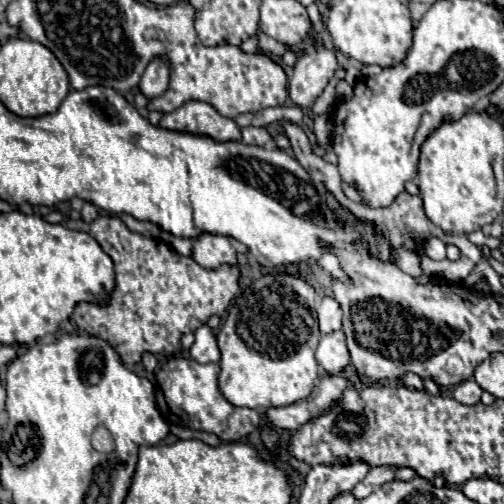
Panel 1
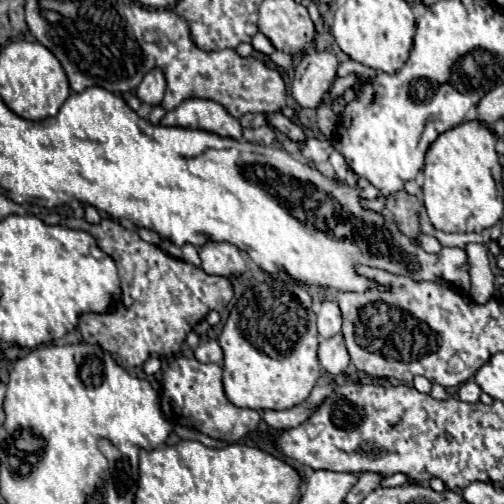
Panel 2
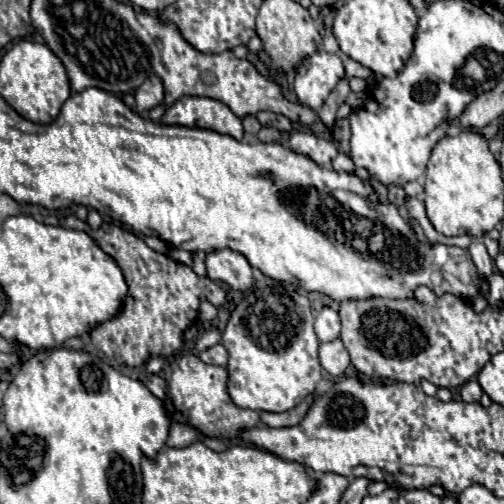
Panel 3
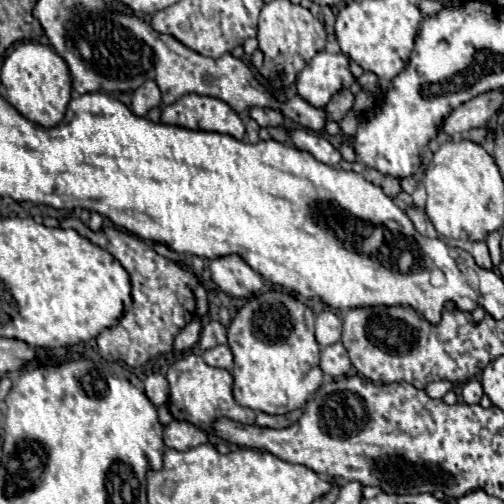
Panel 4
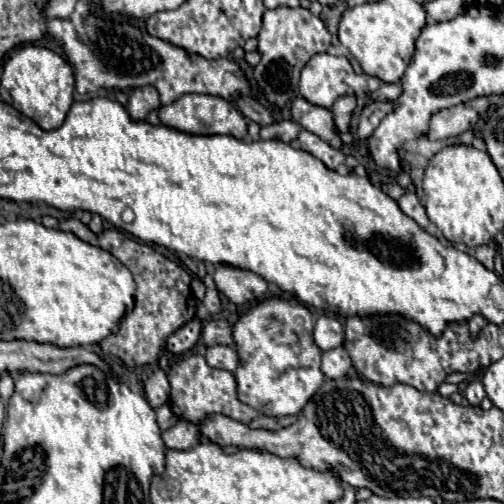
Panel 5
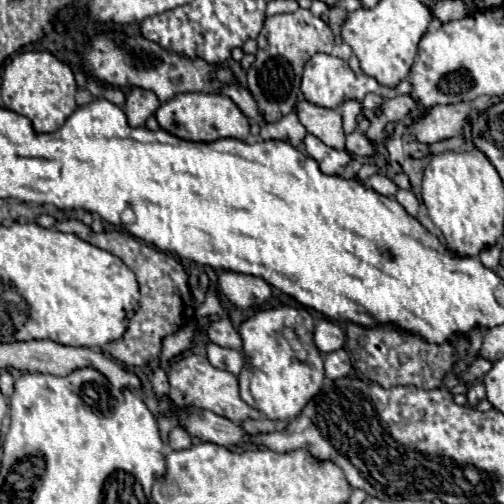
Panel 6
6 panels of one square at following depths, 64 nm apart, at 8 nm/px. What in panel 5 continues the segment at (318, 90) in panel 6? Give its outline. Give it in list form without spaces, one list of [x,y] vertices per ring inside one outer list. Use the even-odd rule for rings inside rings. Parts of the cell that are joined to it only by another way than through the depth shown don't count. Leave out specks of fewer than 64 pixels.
[[[316,54],[310,58],[310,62],[302,68],[302,78],[300,78],[300,94],[322,108],[332,108],[332,104],[340,96],[354,96],[360,98],[368,92],[374,92],[380,88],[380,80],[368,74],[354,74],[350,62],[344,56],[332,56],[332,54]]]

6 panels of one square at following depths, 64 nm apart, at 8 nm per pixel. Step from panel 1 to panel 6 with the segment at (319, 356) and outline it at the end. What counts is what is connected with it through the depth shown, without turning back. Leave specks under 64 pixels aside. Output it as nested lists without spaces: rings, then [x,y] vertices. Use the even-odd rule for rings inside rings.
[[[336,350],[336,352],[330,352],[324,356],[324,370],[326,370],[326,376],[330,380],[336,380],[336,378],[344,378],[346,374],[350,374],[352,370],[352,360],[348,356],[346,350]]]

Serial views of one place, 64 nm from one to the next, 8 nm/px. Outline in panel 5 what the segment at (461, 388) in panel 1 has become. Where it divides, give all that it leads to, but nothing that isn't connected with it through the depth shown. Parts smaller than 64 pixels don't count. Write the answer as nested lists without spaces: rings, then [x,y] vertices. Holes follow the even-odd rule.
[[[472,380],[472,382],[468,384],[468,388],[466,388],[464,396],[466,396],[466,400],[468,400],[472,406],[478,406],[478,404],[482,402],[482,398],[486,396],[482,382],[480,382],[480,380]]]

